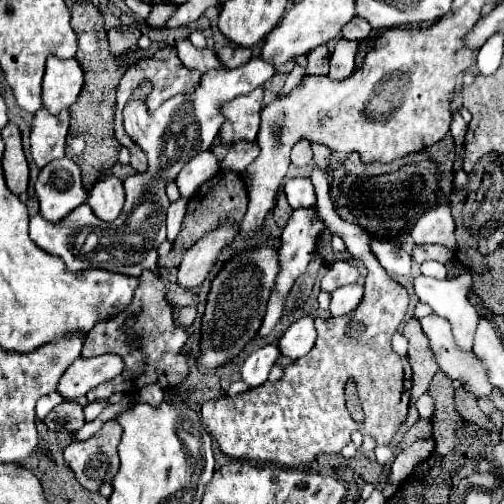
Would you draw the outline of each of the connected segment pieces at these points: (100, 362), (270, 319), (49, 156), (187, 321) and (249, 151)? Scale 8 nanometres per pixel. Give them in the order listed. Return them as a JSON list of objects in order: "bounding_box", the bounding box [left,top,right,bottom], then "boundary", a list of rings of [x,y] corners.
[{"bounding_box":[57,353,123,401],"boundary":[[[105,353],[101,357],[91,357],[91,359],[79,357],[67,367],[63,377],[59,379],[57,393],[67,401],[75,401],[79,397],[85,397],[87,391],[91,391],[93,387],[113,379],[121,371],[123,371],[123,361],[113,353],[111,355]]]},{"bounding_box":[257,209,323,339],"boundary":[[[295,209],[291,219],[287,221],[285,229],[283,229],[283,235],[281,235],[281,247],[279,247],[279,273],[277,273],[277,279],[275,279],[275,285],[273,285],[273,291],[271,291],[271,297],[269,297],[269,309],[265,311],[265,319],[261,323],[261,331],[257,331],[257,339],[263,339],[267,337],[275,323],[279,321],[283,309],[285,309],[285,303],[287,303],[287,297],[297,281],[299,275],[305,273],[311,257],[313,257],[313,251],[315,251],[315,241],[317,241],[317,235],[323,227],[321,221],[313,219],[315,211],[313,209]]]},{"bounding_box":[29,109,69,169],"boundary":[[[41,109],[35,113],[29,141],[33,161],[39,169],[53,159],[65,157],[65,137],[69,131],[69,119],[69,111],[51,115],[47,109]]]},{"bounding_box":[177,305,197,327],"boundary":[[[189,305],[189,307],[183,307],[183,309],[179,311],[177,323],[183,325],[183,327],[189,327],[189,325],[195,321],[195,317],[197,317],[197,309],[195,309],[193,305]]]},{"bounding_box":[221,141,259,173],"boundary":[[[237,141],[231,145],[229,153],[225,155],[225,159],[221,161],[221,169],[229,169],[229,171],[237,171],[243,173],[245,167],[255,161],[259,155],[259,147],[255,143],[245,143],[245,141]]]}]

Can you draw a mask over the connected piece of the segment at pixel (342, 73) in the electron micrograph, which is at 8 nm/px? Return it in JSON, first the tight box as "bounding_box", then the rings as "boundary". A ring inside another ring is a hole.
{"bounding_box":[327,39,357,81],"boundary":[[[339,39],[331,53],[331,59],[329,59],[327,77],[335,79],[335,81],[347,79],[349,73],[355,69],[355,53],[357,53],[357,41]]]}

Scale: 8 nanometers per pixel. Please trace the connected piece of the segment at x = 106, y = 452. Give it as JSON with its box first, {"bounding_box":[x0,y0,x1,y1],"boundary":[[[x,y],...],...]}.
{"bounding_box":[63,421,123,491],"boundary":[[[107,421],[97,435],[85,441],[75,441],[63,451],[65,461],[85,489],[97,491],[103,483],[111,483],[115,477],[119,469],[117,445],[121,433],[123,429],[117,421]]]}

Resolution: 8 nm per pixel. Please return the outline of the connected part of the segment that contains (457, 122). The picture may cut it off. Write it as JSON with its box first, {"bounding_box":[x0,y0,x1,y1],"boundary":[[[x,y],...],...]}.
{"bounding_box":[451,113,467,147],"boundary":[[[453,113],[453,123],[451,123],[451,137],[455,141],[457,147],[463,145],[465,139],[465,131],[467,131],[467,123],[463,121],[463,117],[459,113]]]}

